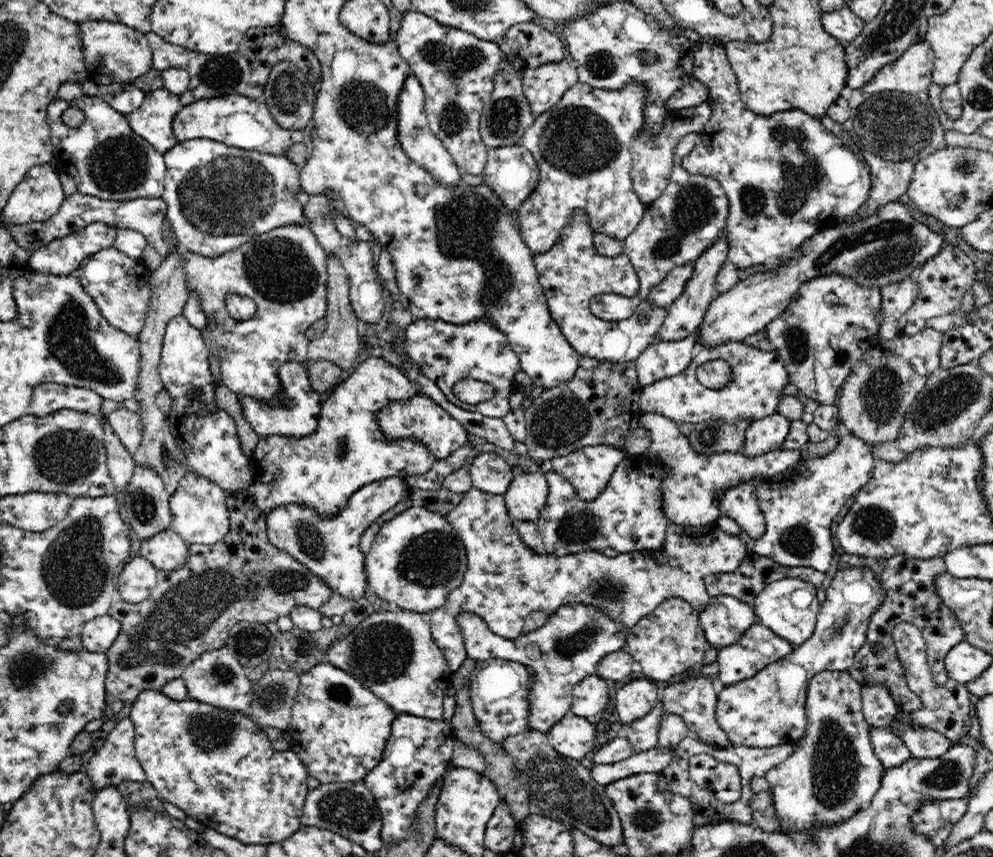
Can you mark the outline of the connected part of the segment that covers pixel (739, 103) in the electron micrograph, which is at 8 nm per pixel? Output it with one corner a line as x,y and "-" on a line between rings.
699,41
695,51
693,78
701,80
709,90
712,114
699,132
701,143
687,154
684,166
690,175
705,175
717,179
729,199
726,232
729,244
727,260
739,269
770,263
796,252
818,232
844,223
858,209
864,207
873,194
873,174
866,162
840,142
826,129
821,119
800,109
775,112
763,117
746,108
739,94
737,76
729,63
726,51
710,43

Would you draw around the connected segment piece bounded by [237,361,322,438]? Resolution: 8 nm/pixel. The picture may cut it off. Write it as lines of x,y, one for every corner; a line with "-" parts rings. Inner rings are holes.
304,361
286,362
280,366
278,373
281,386
284,387
282,391
286,395
286,406
277,408
277,406
251,400
250,397
237,395
244,418
250,423
259,438
268,435
298,437
313,434
318,426
322,402
320,401
320,393
313,389
312,382
309,381
309,371
306,370

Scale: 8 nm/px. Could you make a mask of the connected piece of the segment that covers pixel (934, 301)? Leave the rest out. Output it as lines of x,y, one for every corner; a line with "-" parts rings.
943,246
940,252
929,258
915,271
915,281
918,283
919,294
913,306
898,320
900,334
916,334
926,328
928,318
949,315
961,308
964,295
976,282
976,269
974,260
962,249

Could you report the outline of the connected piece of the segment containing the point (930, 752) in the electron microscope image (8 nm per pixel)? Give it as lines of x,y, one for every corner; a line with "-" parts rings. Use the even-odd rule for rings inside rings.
900,710
887,729
893,731
916,758
941,757
955,743
930,728
916,730
914,726
906,725
908,722
909,714

